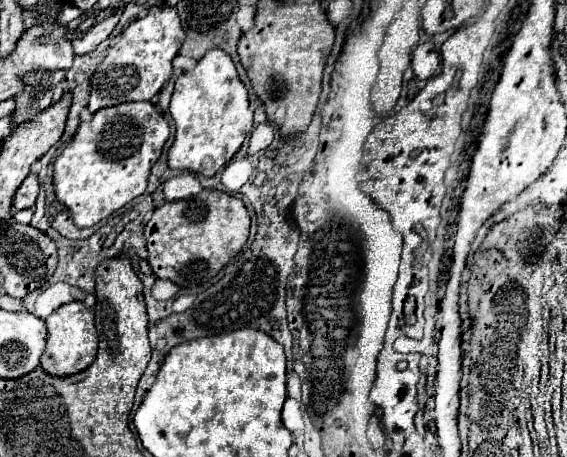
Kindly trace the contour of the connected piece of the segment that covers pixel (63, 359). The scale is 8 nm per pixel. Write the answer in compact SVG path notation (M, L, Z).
M70 301L60 305L48 319L48 339L46 339L46 351L40 357L40 365L50 375L72 375L88 367L96 359L98 349L98 337L94 327L94 315L82 301Z

